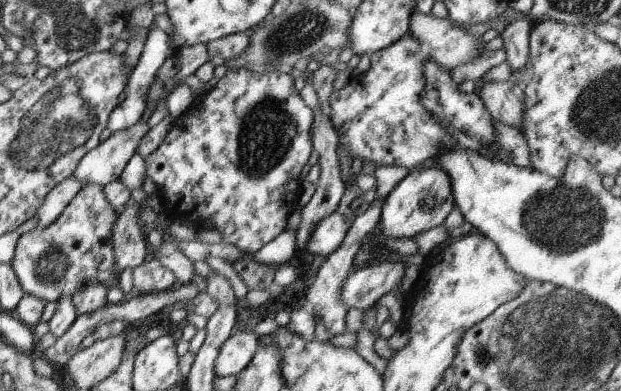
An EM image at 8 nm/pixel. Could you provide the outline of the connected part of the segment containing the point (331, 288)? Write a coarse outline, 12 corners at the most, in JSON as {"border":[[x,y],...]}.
{"border":[[385,197],[354,217],[341,244],[305,292],[315,318],[337,336],[345,330],[339,298],[363,236],[377,225]]}

